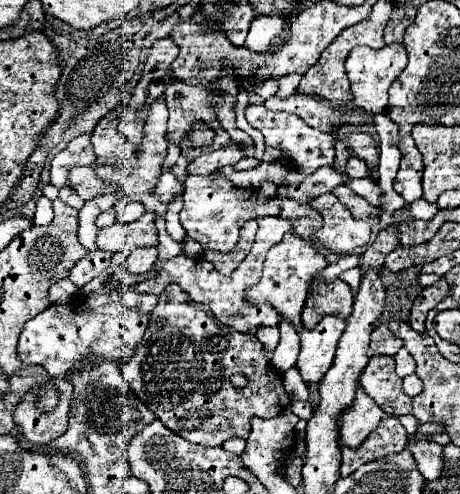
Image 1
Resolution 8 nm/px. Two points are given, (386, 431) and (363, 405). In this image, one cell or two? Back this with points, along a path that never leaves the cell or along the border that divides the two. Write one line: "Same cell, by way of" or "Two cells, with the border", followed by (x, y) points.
Two cells, with the border (341, 446), (346, 446), (353, 450), (360, 448), (361, 444), (376, 430), (376, 427), (380, 425), (382, 419), (385, 419), (386, 415)

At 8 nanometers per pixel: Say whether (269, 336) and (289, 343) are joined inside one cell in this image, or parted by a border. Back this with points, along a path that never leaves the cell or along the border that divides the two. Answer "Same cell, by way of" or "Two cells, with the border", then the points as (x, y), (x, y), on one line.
Two cells, with the border (269, 360), (272, 360), (273, 352), (276, 350), (276, 347), (278, 346), (280, 340), (280, 332), (278, 326)

